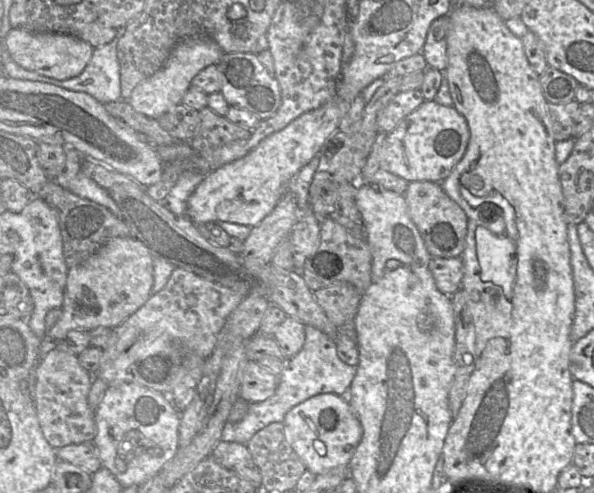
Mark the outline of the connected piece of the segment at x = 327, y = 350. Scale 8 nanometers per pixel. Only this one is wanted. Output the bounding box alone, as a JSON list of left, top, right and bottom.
[222,325,356,444]

